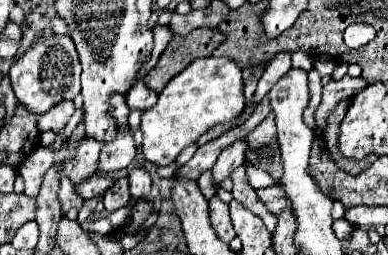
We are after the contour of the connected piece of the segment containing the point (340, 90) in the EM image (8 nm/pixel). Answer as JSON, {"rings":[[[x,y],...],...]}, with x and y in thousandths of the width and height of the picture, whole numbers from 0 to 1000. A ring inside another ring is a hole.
{"rings":[[[887,298],[881,314],[856,314],[835,337],[835,361],[830,361],[830,400],[825,400],[825,424],[814,431],[814,486],[820,502],[835,502],[840,494],[840,455],[851,431],[866,424],[866,408],[876,392],[892,392],[902,384],[907,369],[928,361],[928,345],[948,337],[938,314],[928,306],[902,306],[902,298]]]}

